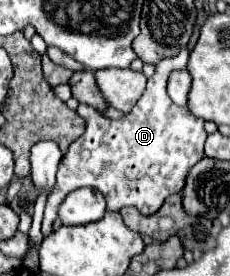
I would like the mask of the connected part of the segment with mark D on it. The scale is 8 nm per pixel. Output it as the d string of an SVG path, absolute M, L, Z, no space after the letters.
M187 49L171 59L159 61L155 75L147 79L147 89L135 107L119 121L107 119L93 107L79 105L77 113L87 121L85 133L71 143L67 155L63 157L57 183L47 197L45 215L41 223L43 239L51 235L53 221L57 219L57 209L63 199L81 187L93 187L103 193L107 201L107 211L119 211L127 205L137 207L143 215L153 215L159 211L163 201L183 191L187 173L199 159L203 159L203 143L207 133L203 129L203 119L195 117L189 107L177 107L167 95L167 79L175 69L185 69Z

